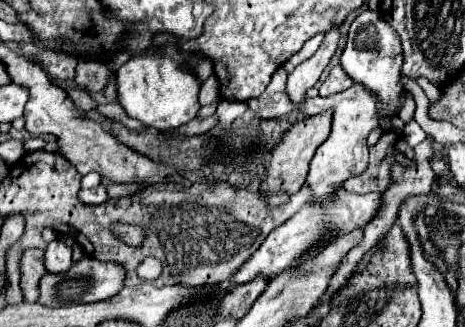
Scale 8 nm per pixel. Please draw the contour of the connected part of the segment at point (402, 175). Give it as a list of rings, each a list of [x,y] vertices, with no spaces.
[[[427,137],[423,143],[419,143],[419,145],[415,147],[415,165],[405,168],[396,163],[391,167],[391,185],[382,194],[381,204],[377,214],[366,226],[361,243],[353,247],[343,259],[339,270],[330,280],[327,291],[323,293],[321,301],[317,301],[317,305],[313,307],[313,311],[315,311],[321,303],[325,303],[325,301],[329,301],[329,299],[333,297],[333,293],[347,281],[365,253],[383,239],[380,237],[384,237],[388,233],[392,225],[395,224],[397,211],[400,207],[399,205],[405,201],[405,197],[409,197],[409,195],[419,195],[419,193],[429,193],[429,191],[431,191],[431,183],[433,183],[433,179],[435,179],[435,173],[433,173],[433,169],[431,169],[431,165],[429,165],[429,159],[431,159],[431,153],[433,153],[433,151],[431,151],[431,143],[433,143],[431,137]]]

